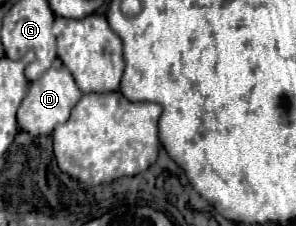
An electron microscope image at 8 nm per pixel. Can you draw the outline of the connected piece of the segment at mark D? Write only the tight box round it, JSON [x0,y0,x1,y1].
[17,59,81,137]

